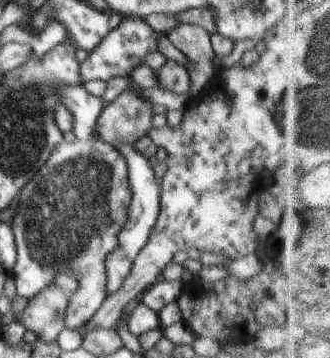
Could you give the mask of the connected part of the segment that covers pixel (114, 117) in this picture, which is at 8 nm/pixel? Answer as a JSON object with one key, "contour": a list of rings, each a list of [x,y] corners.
{"contour":[[[134,81],[113,102],[105,104],[97,121],[98,139],[106,144],[135,144],[136,141],[148,136],[152,127],[153,105],[142,95],[142,88]]]}

